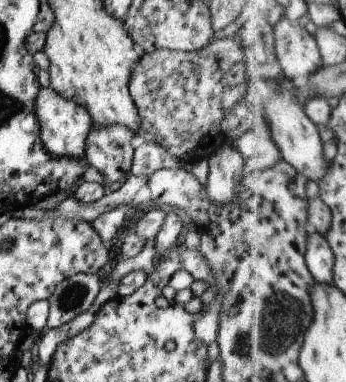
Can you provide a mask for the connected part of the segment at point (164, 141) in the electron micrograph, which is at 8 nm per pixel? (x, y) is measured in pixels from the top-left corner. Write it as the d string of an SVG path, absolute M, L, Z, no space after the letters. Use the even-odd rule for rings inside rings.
M237 30L232 37L214 39L208 46L194 52L164 48L144 52L128 83L140 116L140 129L136 131L138 141L156 143L182 161L194 162L218 153L225 142L222 121L239 102L247 101L247 81L245 56Z

